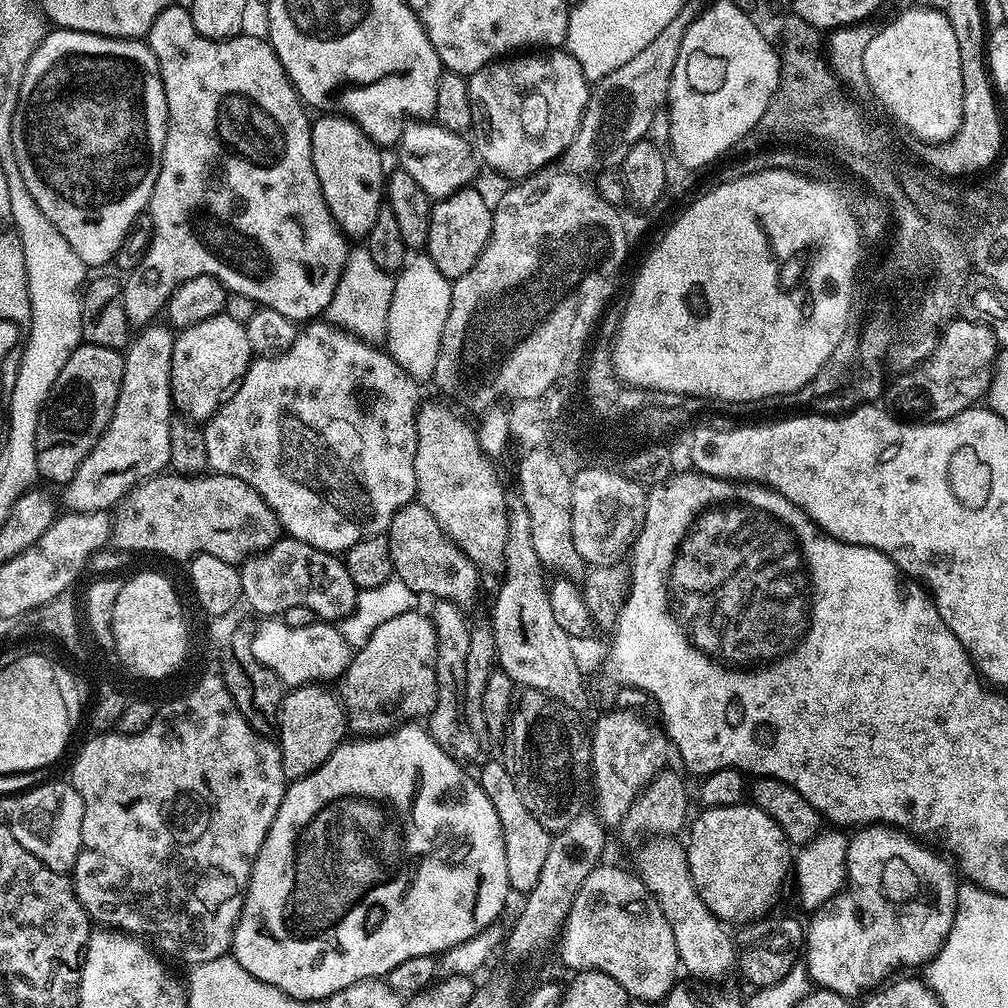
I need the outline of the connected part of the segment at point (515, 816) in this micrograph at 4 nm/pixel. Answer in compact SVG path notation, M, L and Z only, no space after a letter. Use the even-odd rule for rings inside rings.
M492 760L486 763L478 772L480 788L490 798L495 813L498 814L499 825L502 826L503 846L506 847L506 866L509 887L513 891L526 894L538 882L539 871L546 862L551 833L532 812L526 809L522 796L514 784L512 772L503 761Z

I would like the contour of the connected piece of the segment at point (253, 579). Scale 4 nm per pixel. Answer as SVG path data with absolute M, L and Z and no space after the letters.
M281 538L267 551L249 557L238 569L243 603L248 603L260 618L280 618L286 610L290 610L290 606L306 606L309 610L314 610L321 621L341 622L356 609L358 589L347 573L345 561L339 555L323 552L301 540Z

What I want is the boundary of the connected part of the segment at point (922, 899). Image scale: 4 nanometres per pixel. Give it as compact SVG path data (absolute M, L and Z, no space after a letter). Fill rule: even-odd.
M874 824L853 832L856 833L851 833L848 841L844 867L846 883L811 913L812 921L807 921L806 967L808 979L816 988L825 988L839 996L860 998L881 987L895 968L924 966L940 953L954 926L958 876L953 865L939 851L925 846L903 830Z

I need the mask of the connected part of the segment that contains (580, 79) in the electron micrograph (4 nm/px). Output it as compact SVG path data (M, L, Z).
M544 50L541 56L524 56L528 54L516 54L511 58L501 58L492 61L491 64L480 68L477 72L467 77L468 89L470 90L470 106L472 107L472 132L474 139L474 151L481 161L484 160L496 172L501 172L504 176L516 176L512 178L523 178L531 176L534 172L539 172L547 164L553 163L564 155L564 151L570 146L574 134L580 128L580 119L584 113L584 107L588 101L590 91L590 81L584 77L584 71L578 61L566 50Z

